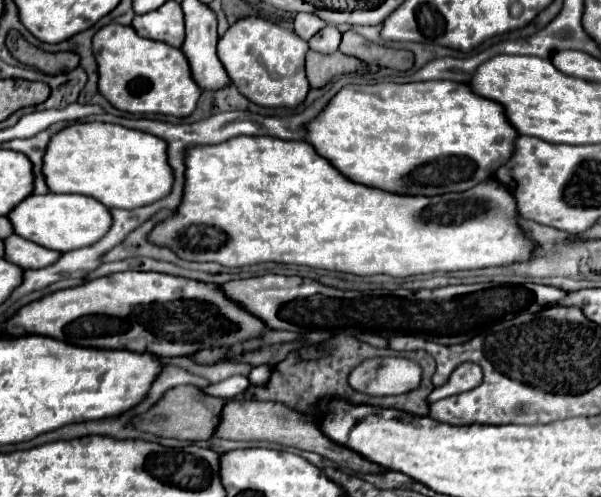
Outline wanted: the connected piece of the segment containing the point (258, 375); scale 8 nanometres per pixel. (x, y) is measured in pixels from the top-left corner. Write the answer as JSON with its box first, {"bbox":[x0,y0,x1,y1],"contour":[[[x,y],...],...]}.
{"bbox":[248,365,270,385],"contour":[[[268,365],[254,367],[254,369],[250,371],[250,375],[248,375],[248,379],[250,379],[252,385],[264,385],[264,383],[268,381],[268,377],[270,377],[270,367],[268,367]]]}

